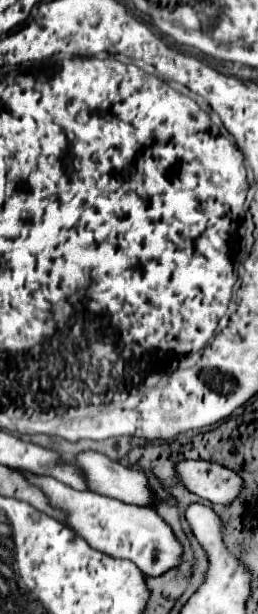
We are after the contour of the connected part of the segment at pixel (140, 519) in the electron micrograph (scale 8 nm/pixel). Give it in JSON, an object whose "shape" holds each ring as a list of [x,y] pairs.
{"shape":[[[19,469],[19,473],[27,479],[31,487],[37,487],[45,493],[51,507],[65,511],[67,527],[79,537],[85,537],[91,547],[107,551],[113,557],[133,561],[145,575],[161,575],[179,565],[181,545],[175,539],[171,527],[153,509],[129,505],[93,491],[77,491],[49,475],[37,475],[25,469]]]}

